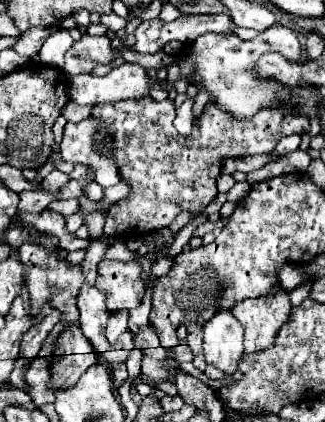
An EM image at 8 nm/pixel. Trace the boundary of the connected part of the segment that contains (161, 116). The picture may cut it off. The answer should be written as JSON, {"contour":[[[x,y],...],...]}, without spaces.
{"contour":[[[149,95],[97,105],[93,107],[91,117],[101,121],[99,135],[113,137],[113,159],[121,179],[131,185],[131,195],[113,205],[103,227],[107,237],[121,239],[161,231],[185,209],[201,213],[217,197],[215,181],[221,173],[223,157],[271,153],[281,137],[293,133],[303,135],[309,131],[307,115],[295,109],[261,109],[255,117],[241,119],[221,111],[217,103],[207,103],[193,125],[191,135],[179,135],[173,127],[173,101],[165,99],[157,103]]]}

